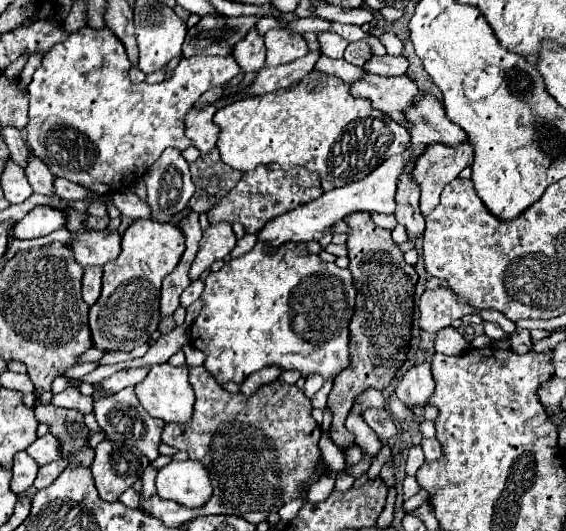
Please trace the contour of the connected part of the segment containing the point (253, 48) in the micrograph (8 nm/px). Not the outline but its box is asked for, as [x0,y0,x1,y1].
[233,31,265,73]

